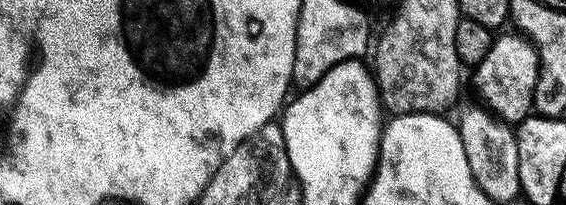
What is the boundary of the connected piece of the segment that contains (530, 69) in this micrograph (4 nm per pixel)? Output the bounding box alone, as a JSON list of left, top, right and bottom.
[474,34,539,125]

